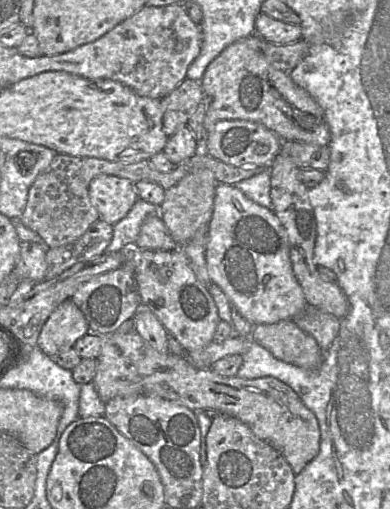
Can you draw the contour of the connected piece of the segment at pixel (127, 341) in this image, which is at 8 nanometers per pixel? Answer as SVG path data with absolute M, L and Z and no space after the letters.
M135 330L114 332L103 337L103 347L97 357L97 370L93 384L106 404L115 397L150 396L169 400L190 410L214 409L222 414L237 418L246 424L261 440L274 446L291 466L293 473L300 473L312 461L320 449L320 429L311 410L302 402L297 393L282 381L268 376L257 379L242 379L237 376L222 377L211 369L198 369L184 356L169 352L158 352Z

